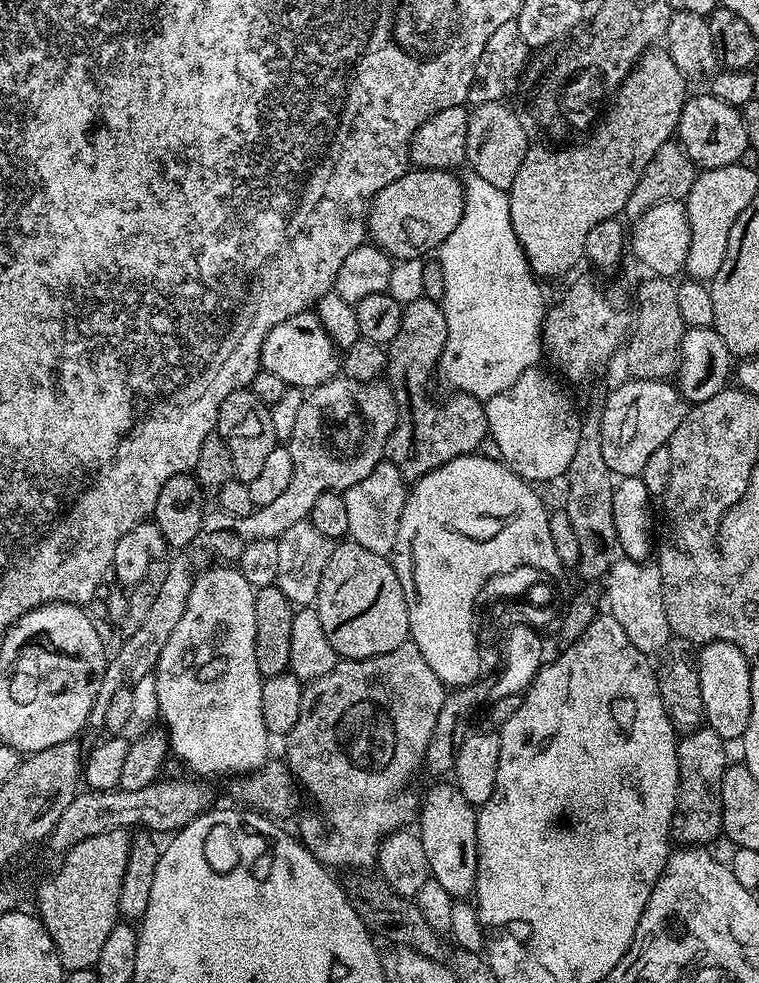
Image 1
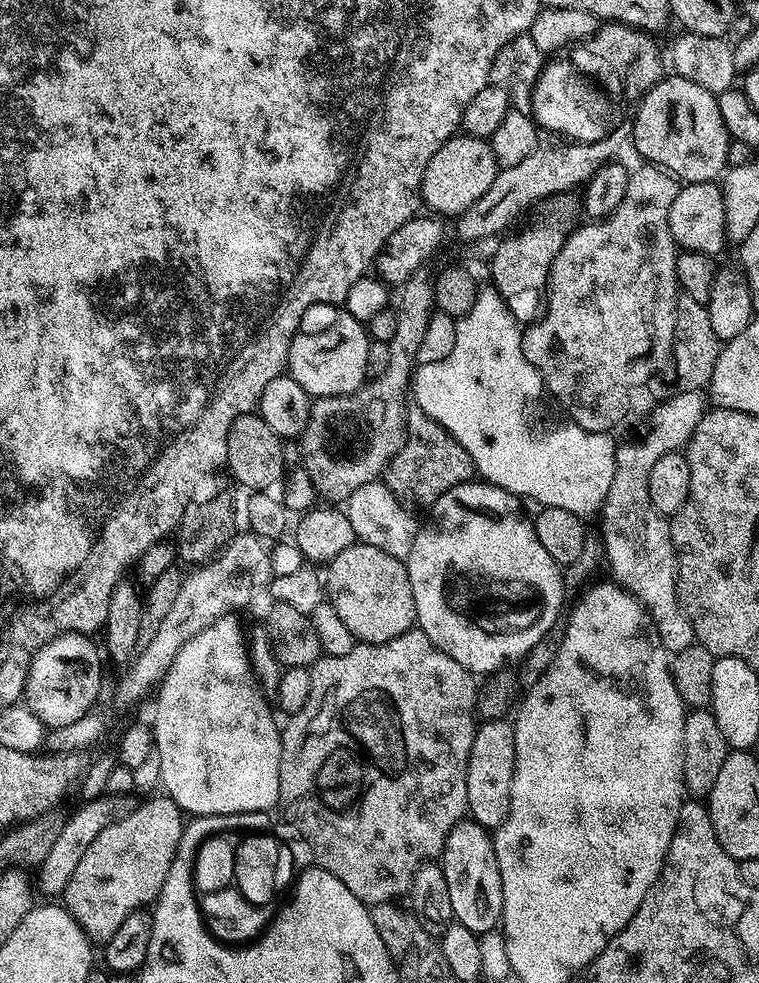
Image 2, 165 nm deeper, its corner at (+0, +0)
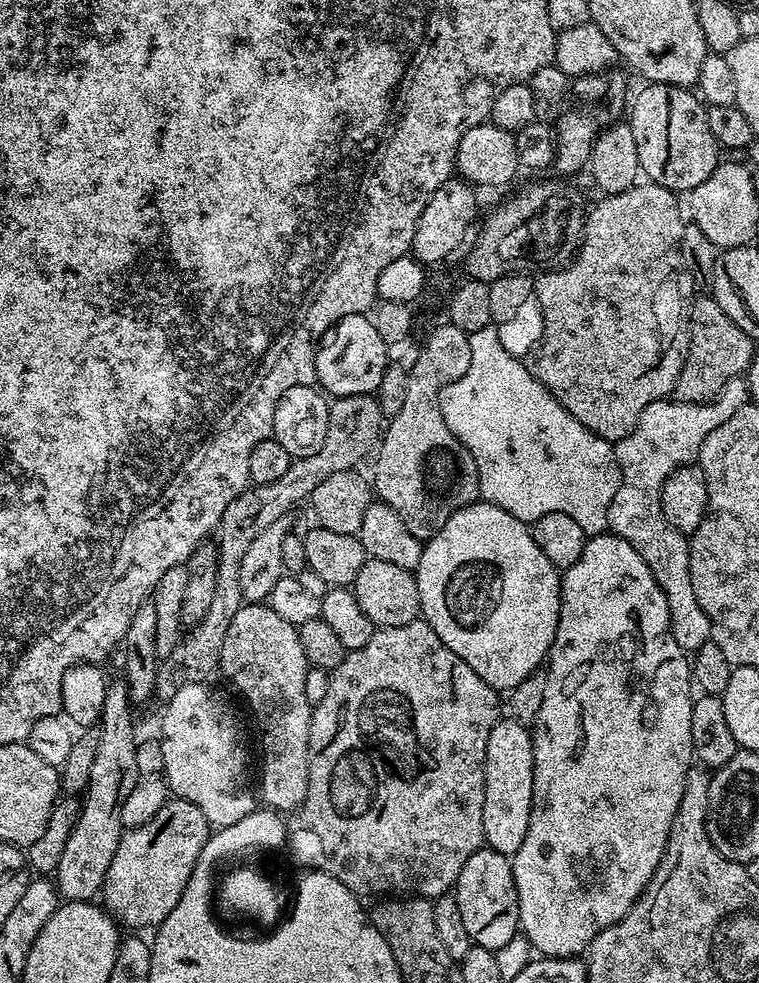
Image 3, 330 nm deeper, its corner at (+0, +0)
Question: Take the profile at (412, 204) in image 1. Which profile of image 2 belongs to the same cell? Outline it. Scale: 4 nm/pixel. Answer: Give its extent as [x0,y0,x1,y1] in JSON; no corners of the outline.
[418,134,498,218]

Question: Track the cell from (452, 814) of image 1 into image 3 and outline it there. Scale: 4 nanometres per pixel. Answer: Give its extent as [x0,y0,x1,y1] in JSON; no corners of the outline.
[454,846,518,953]

